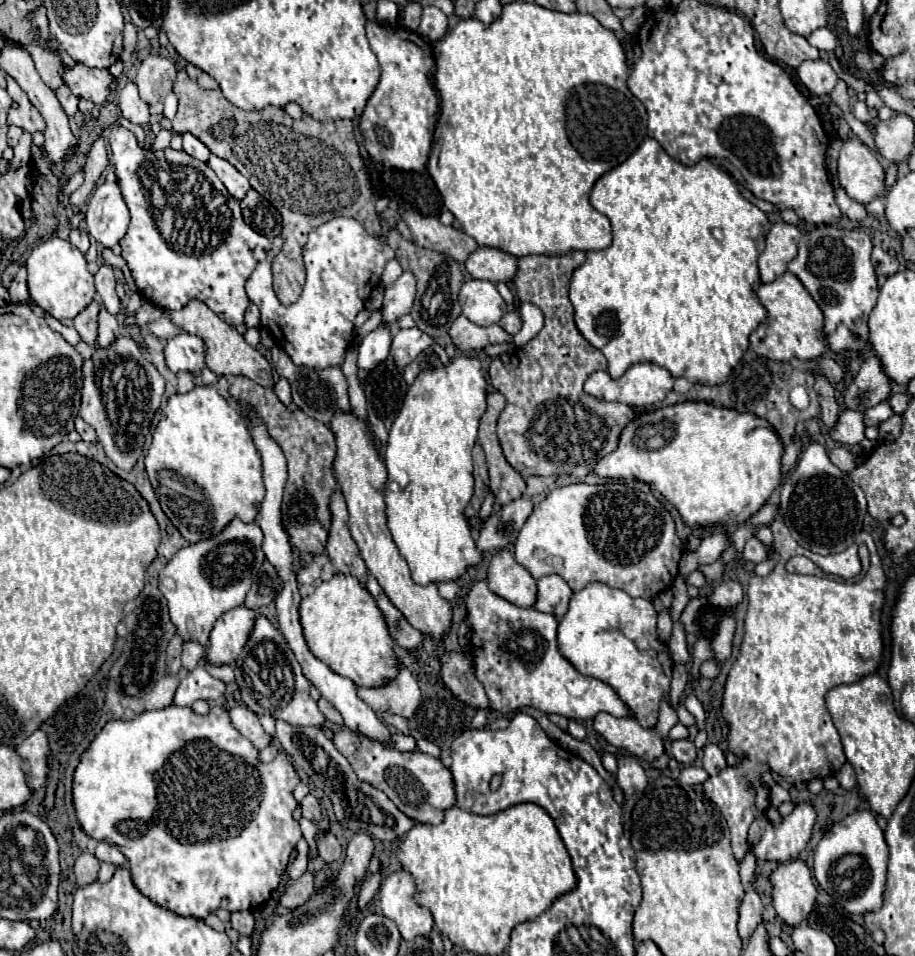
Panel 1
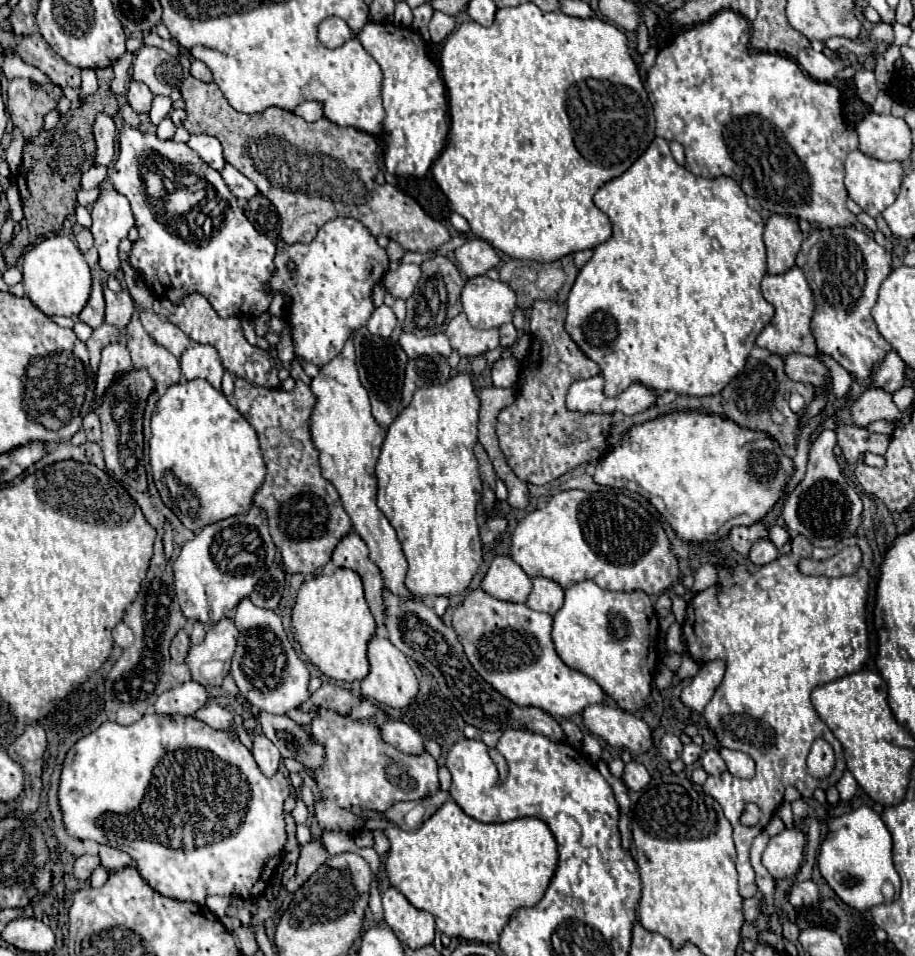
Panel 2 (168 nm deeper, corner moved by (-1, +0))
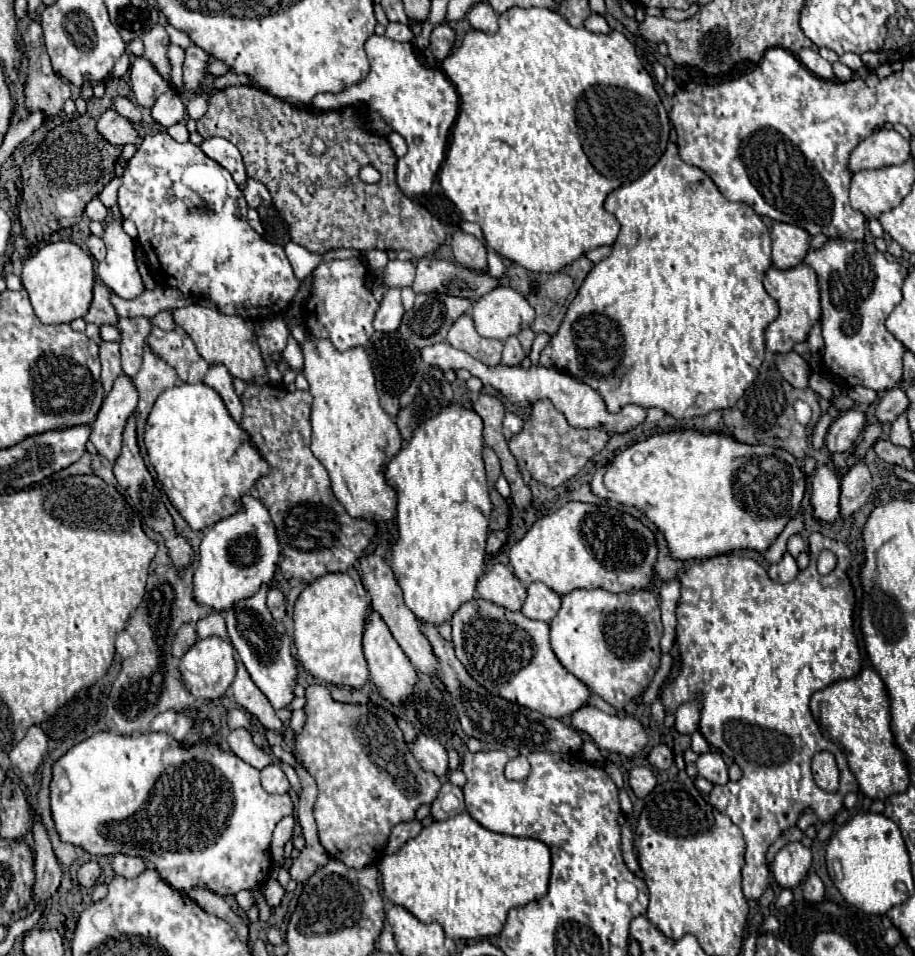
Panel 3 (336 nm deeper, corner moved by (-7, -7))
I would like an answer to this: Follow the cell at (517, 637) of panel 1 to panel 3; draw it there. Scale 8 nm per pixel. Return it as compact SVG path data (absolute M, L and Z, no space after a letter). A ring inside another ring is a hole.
M483 598L463 604L451 618L453 646L471 678L493 696L501 696L543 716L563 718L587 704L589 688L567 672L549 644L549 624L531 620Z

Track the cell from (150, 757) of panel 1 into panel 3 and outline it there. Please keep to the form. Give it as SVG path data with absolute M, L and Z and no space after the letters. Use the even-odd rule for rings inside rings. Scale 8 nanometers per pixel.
M115 732L93 734L91 738L79 742L71 750L67 750L53 764L53 778L51 778L49 788L51 788L51 816L55 822L55 830L63 842L69 842L73 846L81 846L85 852L95 854L95 856L103 856L103 854L139 856L139 858L151 862L157 868L157 872L163 876L163 880L167 880L175 890L181 890L181 892L189 892L195 886L203 886L203 888L209 888L211 892L225 896L225 894L237 894L239 890L251 890L257 884L263 884L269 876L269 870L271 870L269 844L271 844L273 828L283 816L293 814L293 802L291 802L289 794L283 794L283 796L267 794L261 788L259 770L253 768L251 764L243 762L241 758L227 754L213 744L195 744L191 748L183 748L171 736L155 734L155 732L147 732L141 736L121 736Z

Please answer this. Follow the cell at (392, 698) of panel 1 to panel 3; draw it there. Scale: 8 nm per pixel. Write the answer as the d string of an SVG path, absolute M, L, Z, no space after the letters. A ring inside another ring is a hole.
M371 610L367 614L367 620L365 620L363 652L365 652L367 666L369 666L369 680L377 686L377 690L381 692L381 696L387 698L393 704L403 702L413 692L413 686L417 682L417 672L411 666L411 662L405 656L405 652L401 650L401 646L397 644L397 640L393 638L393 634L389 632L389 628L383 622L383 618L379 616L379 612L375 612L375 610Z

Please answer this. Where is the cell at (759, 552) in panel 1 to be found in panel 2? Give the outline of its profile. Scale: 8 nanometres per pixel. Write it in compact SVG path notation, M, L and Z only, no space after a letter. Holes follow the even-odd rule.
M769 539L757 541L757 545L753 545L753 549L749 551L749 561L759 565L759 567L771 563L777 557L779 557L779 551L777 551L777 547Z

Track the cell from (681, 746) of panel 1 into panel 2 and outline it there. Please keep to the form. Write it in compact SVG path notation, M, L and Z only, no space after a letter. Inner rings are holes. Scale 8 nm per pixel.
M667 733L667 735L661 739L661 749L663 749L665 759L667 759L667 761L673 761L673 759L677 759L677 757L681 755L683 745L681 745L681 741L679 741L677 735Z

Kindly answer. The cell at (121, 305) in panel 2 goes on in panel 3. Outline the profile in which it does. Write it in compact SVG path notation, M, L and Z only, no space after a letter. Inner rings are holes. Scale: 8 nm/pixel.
M145 316L139 318L121 318L117 322L117 328L123 334L121 340L121 360L123 360L123 372L129 378L135 378L141 368L141 356L147 342L147 336L151 334L151 320Z

